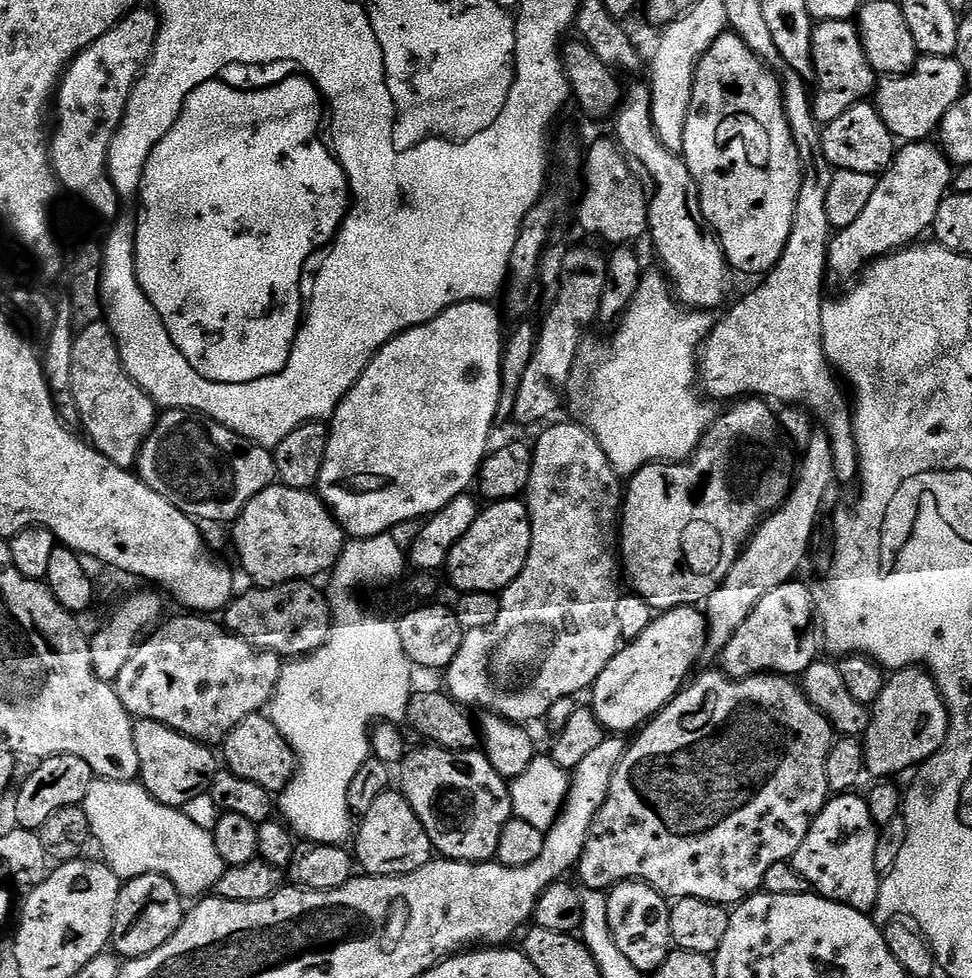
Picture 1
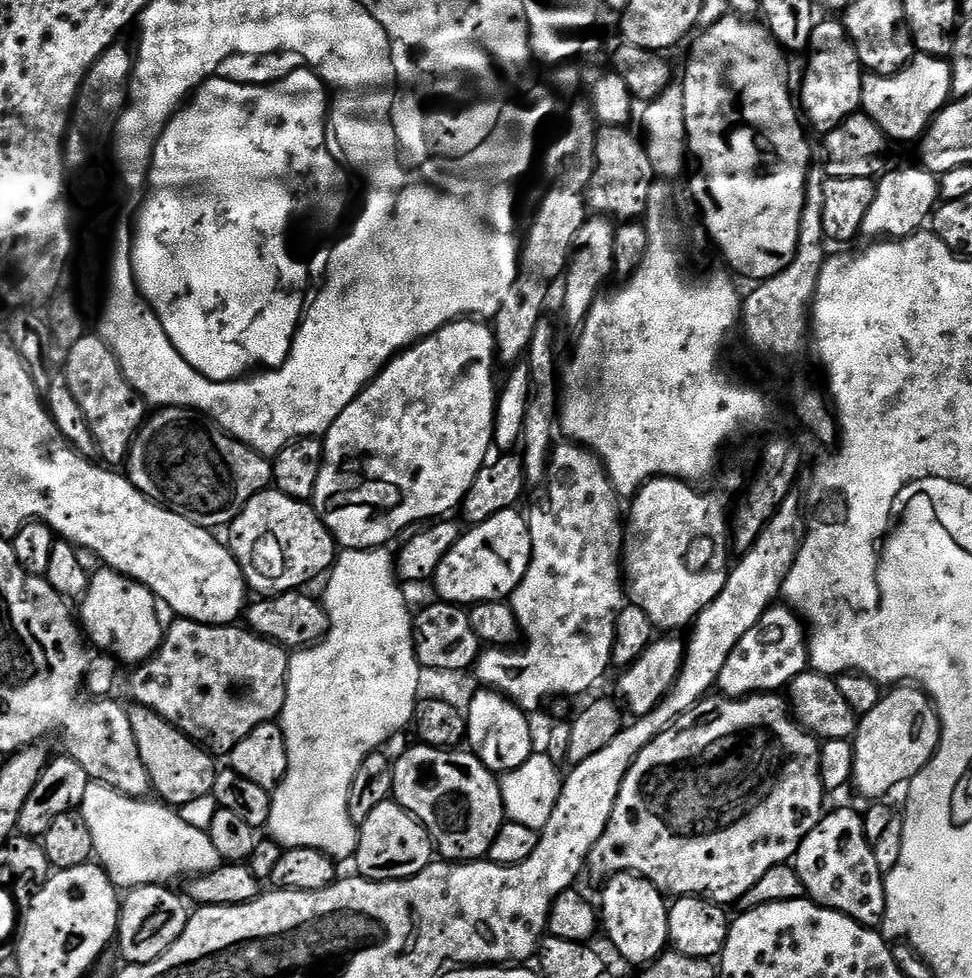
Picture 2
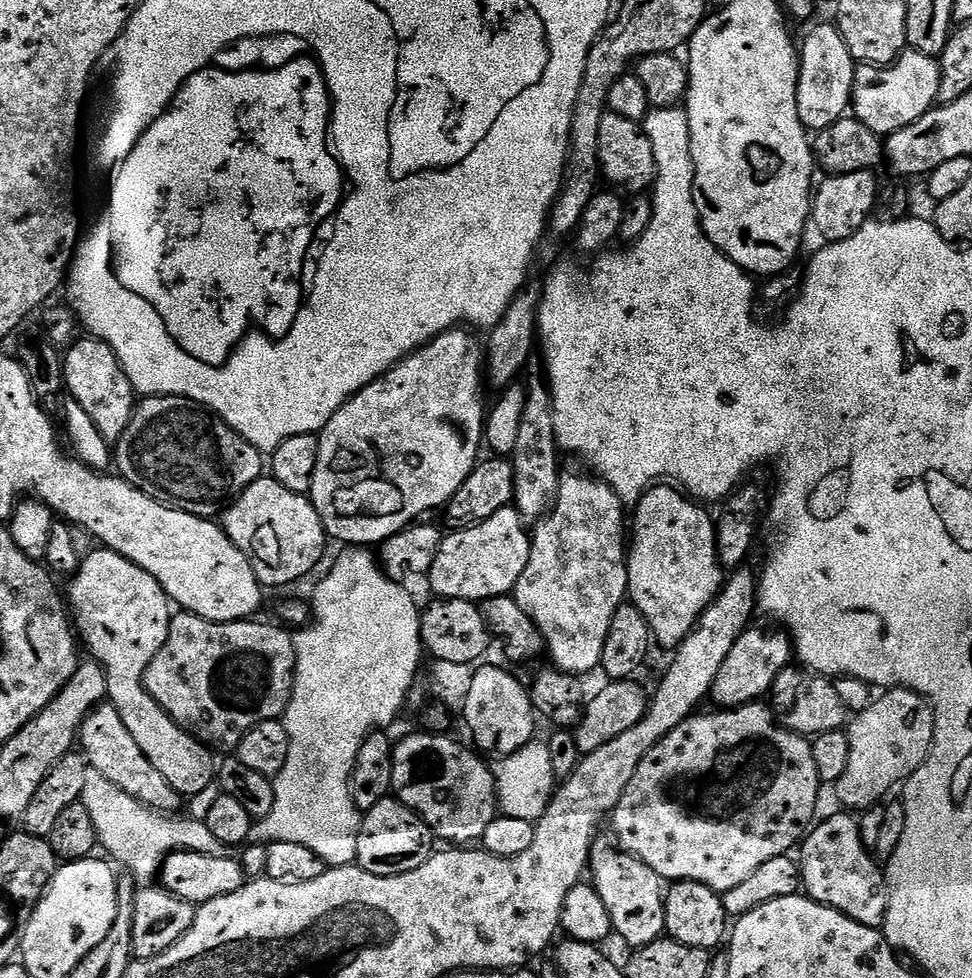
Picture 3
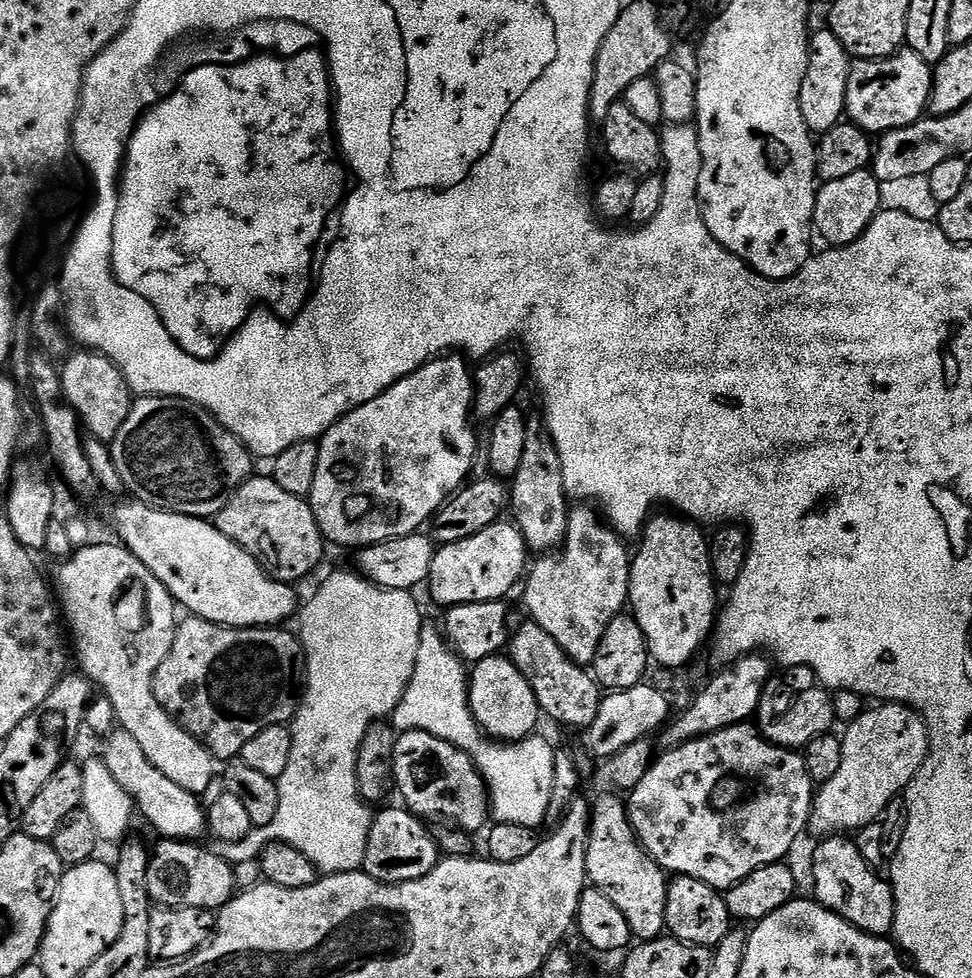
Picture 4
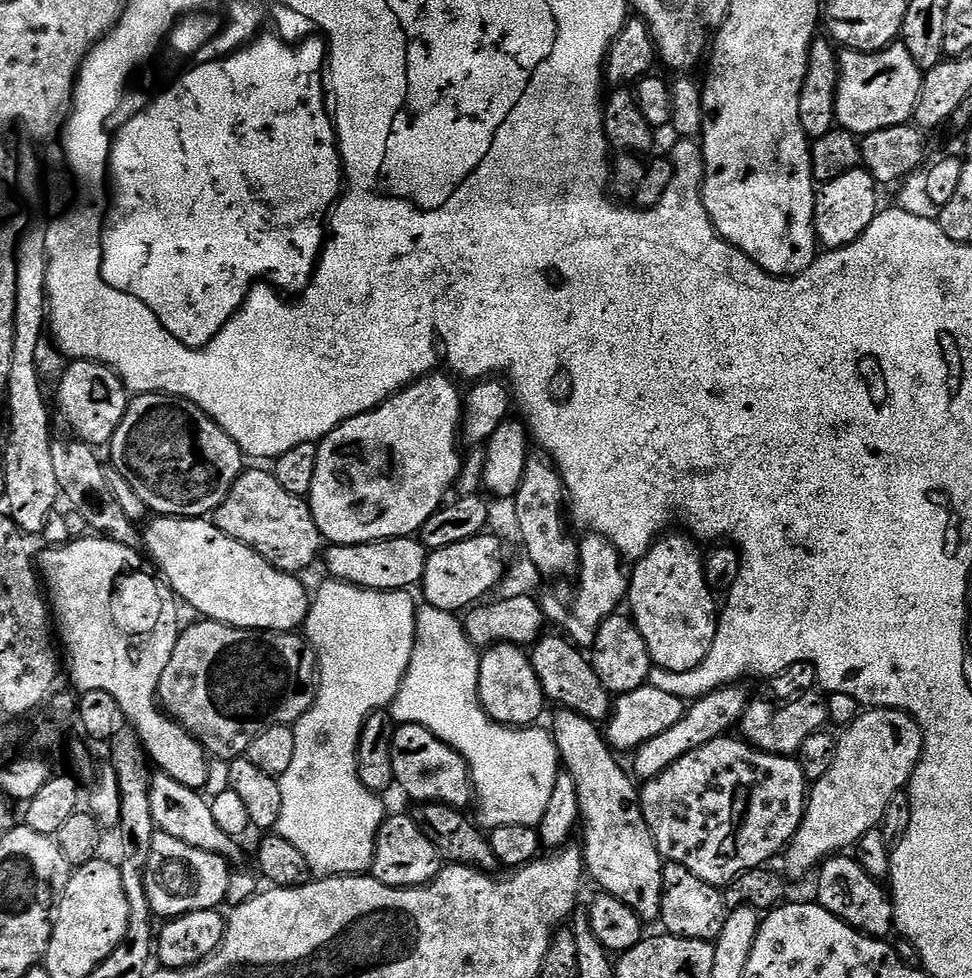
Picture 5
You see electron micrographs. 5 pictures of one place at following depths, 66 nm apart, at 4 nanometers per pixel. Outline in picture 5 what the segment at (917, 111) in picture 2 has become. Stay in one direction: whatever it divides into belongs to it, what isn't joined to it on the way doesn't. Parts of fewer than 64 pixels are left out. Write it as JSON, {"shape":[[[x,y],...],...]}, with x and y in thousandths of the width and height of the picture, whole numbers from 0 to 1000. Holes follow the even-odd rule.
{"shape":[[[929,43],[917,45],[906,53],[863,54],[864,79],[860,93],[860,126],[878,135],[882,141],[894,139],[899,133],[933,127],[939,122],[949,92],[951,75],[936,59]]]}

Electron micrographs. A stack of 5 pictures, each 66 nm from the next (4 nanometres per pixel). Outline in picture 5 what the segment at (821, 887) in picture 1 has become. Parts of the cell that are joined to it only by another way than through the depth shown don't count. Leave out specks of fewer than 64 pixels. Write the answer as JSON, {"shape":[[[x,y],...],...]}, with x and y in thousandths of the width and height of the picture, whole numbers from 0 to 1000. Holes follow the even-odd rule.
{"shape":[[[861,873],[852,876],[843,884],[844,897],[840,900],[838,919],[851,933],[858,935],[876,949],[882,949],[890,957],[914,959],[919,956],[918,918],[910,905],[904,900],[895,898],[891,890],[881,880],[880,874]]]}

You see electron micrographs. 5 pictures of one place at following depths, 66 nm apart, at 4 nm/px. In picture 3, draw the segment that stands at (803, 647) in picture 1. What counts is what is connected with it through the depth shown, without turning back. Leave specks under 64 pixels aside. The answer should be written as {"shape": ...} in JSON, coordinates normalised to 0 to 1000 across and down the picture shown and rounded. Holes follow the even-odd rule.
{"shape":[[[771,641],[755,656],[755,665],[747,669],[747,677],[743,677],[743,685],[739,685],[739,693],[735,693],[735,701],[730,709],[730,716],[738,725],[748,726],[751,724],[761,724],[764,720],[779,719],[786,711],[793,709],[799,702],[802,690],[806,692],[812,686],[811,678],[817,675],[817,655],[810,645],[798,644],[793,646],[790,642]]]}

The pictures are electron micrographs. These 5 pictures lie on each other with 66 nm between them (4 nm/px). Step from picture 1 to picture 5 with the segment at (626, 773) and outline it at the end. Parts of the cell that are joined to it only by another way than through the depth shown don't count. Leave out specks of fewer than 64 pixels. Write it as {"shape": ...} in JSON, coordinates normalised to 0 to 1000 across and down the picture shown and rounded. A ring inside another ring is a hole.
{"shape":[[[750,751],[740,753],[718,767],[710,767],[693,783],[681,787],[657,807],[658,827],[669,845],[669,853],[680,876],[688,883],[701,883],[722,902],[752,905],[757,897],[773,888],[785,888],[815,862],[827,835],[831,799],[818,774],[792,772],[774,764],[769,757]]]}

